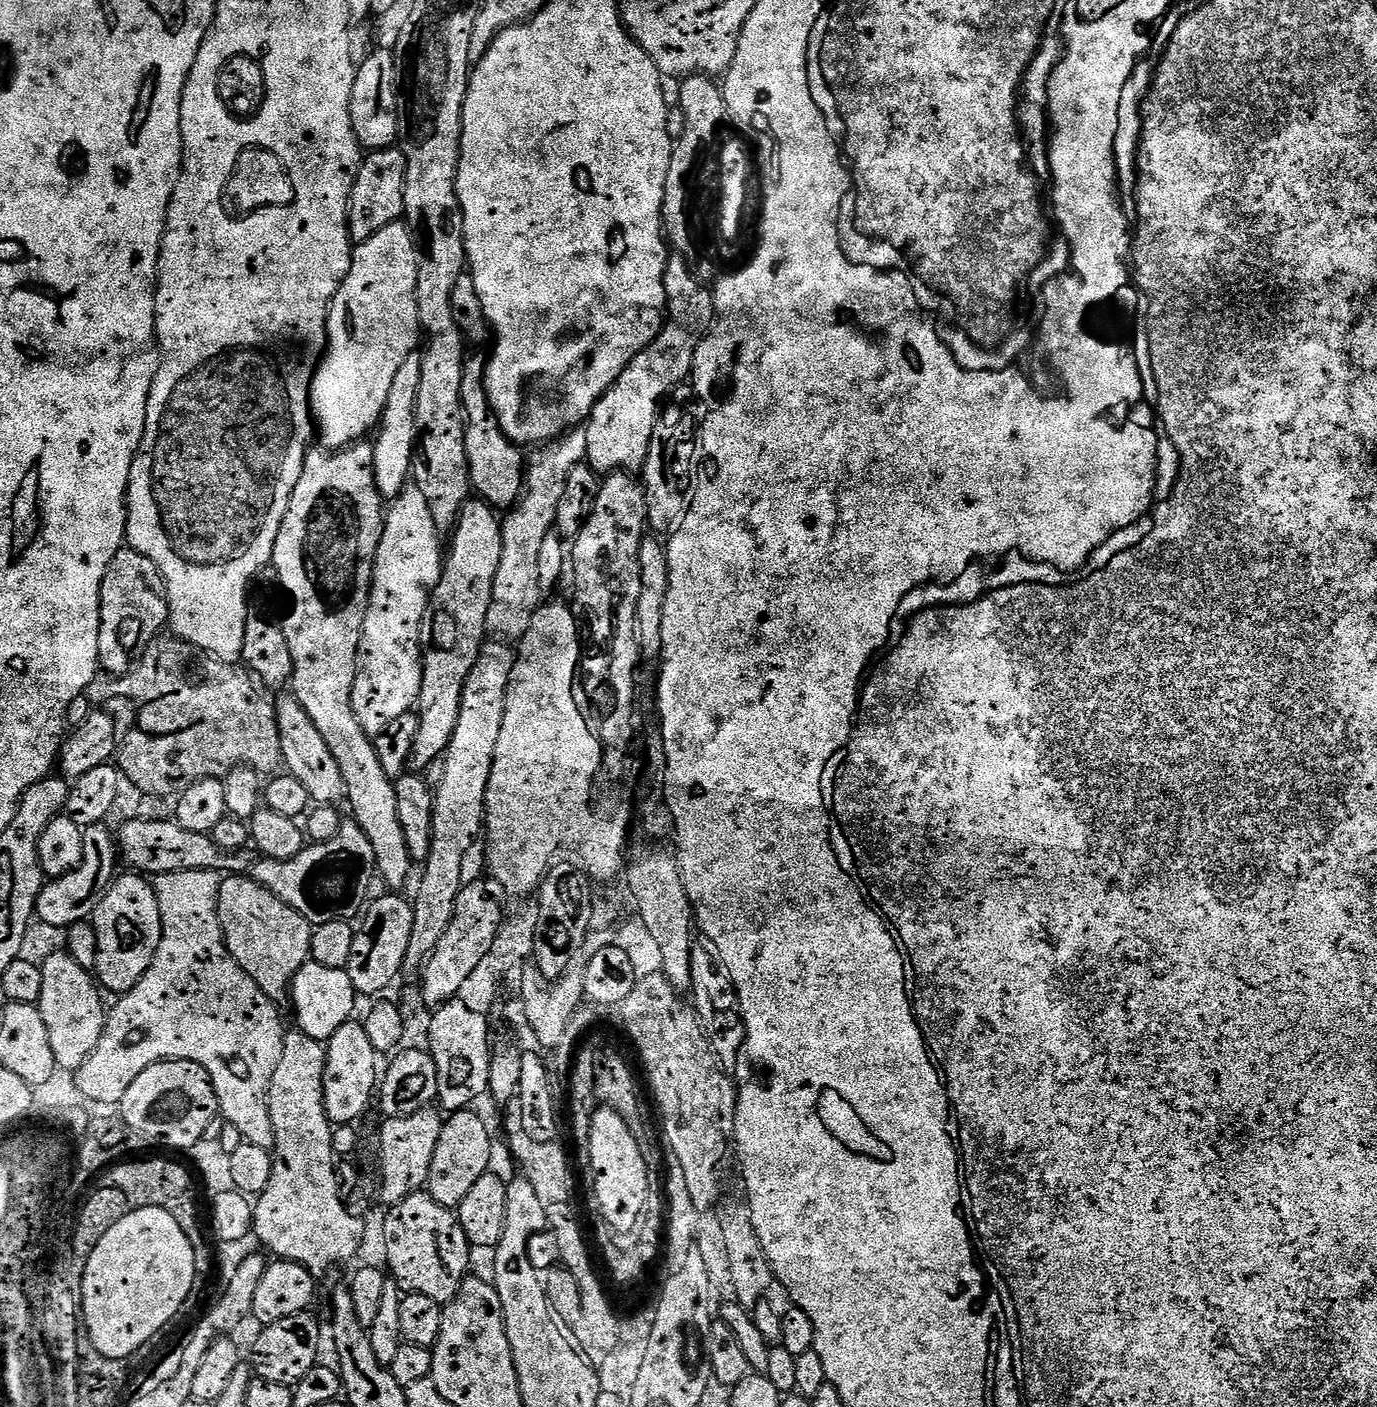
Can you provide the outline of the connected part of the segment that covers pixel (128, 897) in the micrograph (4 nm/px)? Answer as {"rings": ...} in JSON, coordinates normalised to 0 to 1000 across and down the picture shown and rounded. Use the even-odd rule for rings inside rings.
{"rings":[[[87,621],[82,625],[65,652],[65,657],[70,662],[70,667],[68,694],[76,706],[89,706],[94,705],[97,701],[100,701],[100,698],[103,695],[103,692],[106,692],[109,684],[112,684],[112,678],[115,675],[115,670],[118,667],[118,650],[115,647],[115,638],[111,626],[102,621],[93,622],[94,623]]]}

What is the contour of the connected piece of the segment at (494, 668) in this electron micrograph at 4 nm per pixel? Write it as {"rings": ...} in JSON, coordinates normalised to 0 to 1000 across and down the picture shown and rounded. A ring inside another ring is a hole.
{"rings":[[[360,453],[349,461],[347,471],[338,482],[336,492],[336,502],[333,516],[321,538],[322,549],[320,558],[316,558],[314,570],[314,601],[310,611],[307,612],[308,623],[299,643],[301,661],[298,661],[298,672],[295,675],[293,691],[304,692],[314,680],[314,676],[321,670],[321,664],[327,661],[334,632],[338,628],[337,608],[343,603],[346,593],[349,593],[351,585],[351,568],[357,549],[359,536],[362,533],[362,522],[365,522],[365,510],[367,502],[367,490],[373,476],[375,461]]]}

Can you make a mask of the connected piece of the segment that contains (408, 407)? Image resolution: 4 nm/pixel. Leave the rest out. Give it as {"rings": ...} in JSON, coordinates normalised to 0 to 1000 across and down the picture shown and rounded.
{"rings":[[[301,249],[292,260],[289,260],[289,267],[286,274],[283,274],[283,283],[280,283],[279,294],[276,296],[275,306],[272,312],[272,338],[273,345],[280,356],[284,357],[297,343],[299,334],[299,326],[302,321],[302,286],[304,286],[304,271],[306,271],[306,251]]]}

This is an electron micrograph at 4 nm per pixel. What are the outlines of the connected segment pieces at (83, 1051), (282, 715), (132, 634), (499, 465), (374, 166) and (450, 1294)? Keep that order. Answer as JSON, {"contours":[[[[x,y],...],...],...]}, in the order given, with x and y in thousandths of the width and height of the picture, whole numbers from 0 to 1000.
{"contours":[[[[49,675],[37,678],[31,687],[31,709],[28,714],[31,721],[31,726],[33,726],[33,732],[36,735],[36,746],[39,746],[41,758],[44,763],[54,763],[64,754],[64,751],[71,743],[73,736],[76,734],[77,714],[73,711],[73,703],[68,696],[68,692],[60,688]]],[[[214,493],[200,495],[200,512],[203,520],[205,534],[206,539],[206,545],[214,553],[216,553],[224,562],[224,568],[229,573],[244,573],[251,568],[251,561],[248,547],[245,547],[245,542],[243,536],[240,536],[240,530],[237,530],[237,525],[231,522],[231,516],[225,512],[225,507],[218,501]]],[[[92,388],[87,390],[77,405],[77,411],[73,417],[73,475],[79,478],[79,481],[92,480],[97,473],[104,467],[105,462],[120,448],[122,443],[122,420],[118,408],[106,394],[100,394]]],[[[352,254],[338,255],[336,266],[336,286],[337,286],[337,313],[338,326],[342,335],[342,343],[345,350],[354,358],[363,362],[373,360],[381,347],[381,332],[382,326],[377,318],[363,305],[360,295],[354,287],[354,279],[351,276]]],[[[290,104],[274,105],[265,110],[256,133],[256,142],[253,144],[253,166],[256,171],[266,171],[275,166],[275,163],[288,158],[293,154],[296,131],[296,116]]],[[[308,846],[298,849],[293,854],[284,856],[281,861],[282,865],[279,867],[279,890],[282,892],[280,901],[284,909],[290,915],[291,919],[309,920],[309,923],[315,923],[315,925],[321,928],[326,927],[341,904],[341,885],[334,871],[333,864],[329,859],[321,857]]]]}

